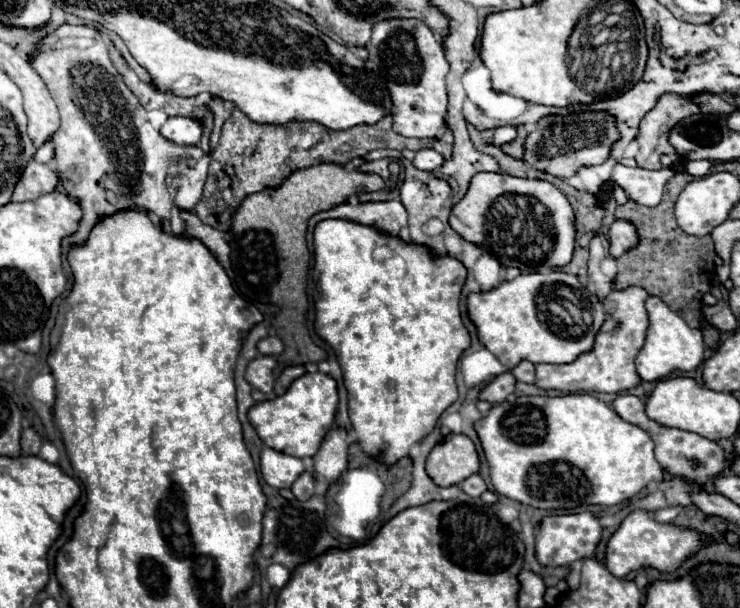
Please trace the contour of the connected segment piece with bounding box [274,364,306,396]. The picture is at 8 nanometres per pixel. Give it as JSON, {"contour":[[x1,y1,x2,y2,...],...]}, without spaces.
{"contour":[[298,364,298,366,288,366,288,368,280,374,280,378,278,378,276,386,274,386,274,392,276,392,278,396,284,394,286,388,288,388,298,376,302,376,304,372,306,372,306,366,302,366,302,364]]}

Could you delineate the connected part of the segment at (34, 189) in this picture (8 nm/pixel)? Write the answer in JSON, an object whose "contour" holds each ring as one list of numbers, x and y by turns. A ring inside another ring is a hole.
{"contour":[[30,160,14,188,12,202,36,200,42,194,52,192,56,186,58,186,58,174,48,164,38,164]]}

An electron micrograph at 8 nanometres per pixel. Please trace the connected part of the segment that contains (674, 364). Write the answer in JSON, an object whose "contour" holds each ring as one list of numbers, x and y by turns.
{"contour":[[648,296,646,310,650,318,648,336,642,350,636,356,636,372,642,382,656,382,674,370,694,370,704,360,704,340,702,332,690,328,670,306,658,296]]}

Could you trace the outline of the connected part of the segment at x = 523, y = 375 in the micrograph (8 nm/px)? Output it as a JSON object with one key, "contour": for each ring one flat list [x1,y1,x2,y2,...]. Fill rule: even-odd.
{"contour":[[522,360,522,362,520,362,518,366,514,366,510,372,512,372,512,376,514,376,516,380,520,380,520,382,528,382,528,384,534,382,534,364,528,362,528,360]]}

